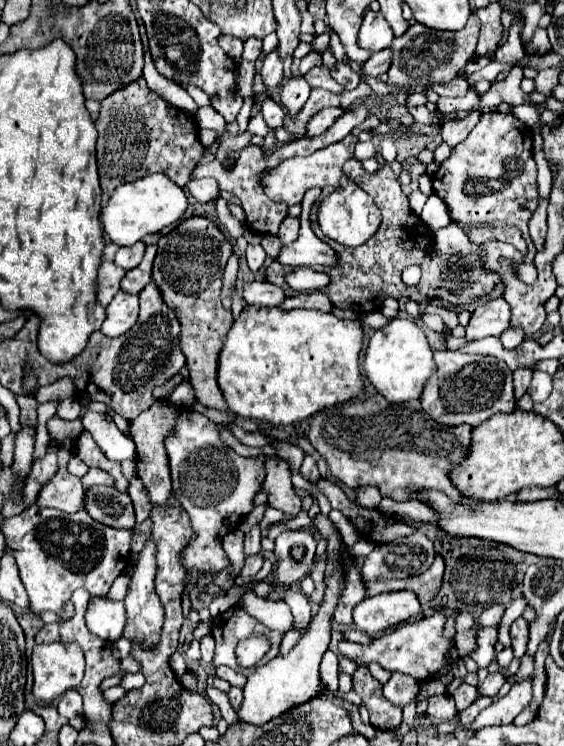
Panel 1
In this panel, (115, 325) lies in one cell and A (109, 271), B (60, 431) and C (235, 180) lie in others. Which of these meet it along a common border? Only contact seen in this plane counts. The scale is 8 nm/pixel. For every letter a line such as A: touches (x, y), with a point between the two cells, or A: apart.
A: touches (111, 298)
B: apart
C: apart

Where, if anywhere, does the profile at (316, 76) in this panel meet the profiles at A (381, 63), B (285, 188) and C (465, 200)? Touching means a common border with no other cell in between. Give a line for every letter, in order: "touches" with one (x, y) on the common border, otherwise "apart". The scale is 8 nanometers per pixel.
A: apart
B: apart
C: apart

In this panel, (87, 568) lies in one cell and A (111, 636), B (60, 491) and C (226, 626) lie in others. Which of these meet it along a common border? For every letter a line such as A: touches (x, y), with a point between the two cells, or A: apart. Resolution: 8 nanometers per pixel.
A: touches (98, 595)
B: touches (59, 509)
C: apart

